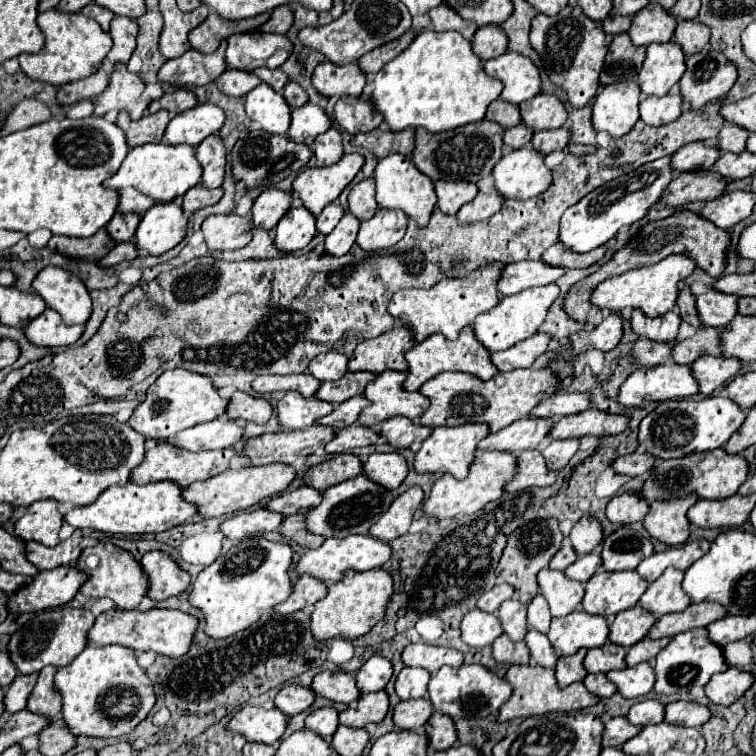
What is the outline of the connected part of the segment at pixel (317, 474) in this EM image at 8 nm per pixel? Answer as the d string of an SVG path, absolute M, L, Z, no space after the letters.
M340 453L340 455L334 455L330 461L310 467L304 481L318 491L326 491L328 487L346 479L352 479L360 473L362 473L360 457L352 453Z

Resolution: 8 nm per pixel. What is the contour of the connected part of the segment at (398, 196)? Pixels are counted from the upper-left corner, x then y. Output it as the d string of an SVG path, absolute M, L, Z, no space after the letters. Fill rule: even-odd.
M388 155L378 161L374 169L374 181L376 181L376 203L380 209L400 209L404 211L418 227L428 225L432 211L436 207L436 193L434 183L420 173L410 157L406 155Z

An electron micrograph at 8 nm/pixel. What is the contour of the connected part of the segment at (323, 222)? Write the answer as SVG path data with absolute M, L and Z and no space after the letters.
M330 203L328 207L324 207L322 213L316 217L316 229L318 229L318 233L328 235L338 225L338 221L342 219L342 215L344 215L344 211L342 211L342 207L338 203Z

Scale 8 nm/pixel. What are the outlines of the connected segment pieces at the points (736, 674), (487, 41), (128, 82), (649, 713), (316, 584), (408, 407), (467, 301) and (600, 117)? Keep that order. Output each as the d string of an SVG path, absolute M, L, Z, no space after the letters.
M728 667L718 673L706 685L706 697L718 705L732 705L736 699L744 695L744 691L754 683L754 675L740 671L736 667Z
M488 25L488 27L480 27L472 39L472 51L482 59L494 59L500 57L506 51L508 39L504 37L504 31L496 25Z
M116 63L114 71L110 75L108 87L94 97L94 115L102 117L108 111L126 111L132 121L140 119L148 107L148 101L144 101L140 95L144 91L144 81L130 73L124 63Z
M654 699L640 701L640 703L630 707L626 719L632 725L654 725L654 723L660 723L664 719L664 705L660 701L654 701Z
M302 575L294 583L292 595L284 603L276 605L274 609L276 609L276 613L292 613L292 611L304 609L306 605L314 605L316 601L326 597L326 591L328 591L328 587L324 585L324 581L318 581L312 575Z
M384 371L376 377L376 381L372 381L368 385L368 389L364 391L364 395L372 401L372 405L368 409L364 409L364 413L360 413L360 425L372 425L378 427L382 421L396 417L396 415L404 415L410 419L420 419L422 413L428 409L428 397L422 395L420 391L406 391L404 389L404 381L406 381L406 373L408 371Z
M494 261L488 265L482 265L480 269L472 271L470 275L458 279L458 277L446 277L426 289L404 289L396 293L388 305L388 311L392 317L402 319L404 325L408 325L414 331L416 341L424 341L432 333L442 333L448 339L458 339L460 331L466 325L472 325L472 321L480 315L490 311L500 301L498 281L504 271L502 261Z
M636 81L616 83L602 89L592 103L592 125L596 131L608 131L612 137L626 135L640 119L640 87Z

